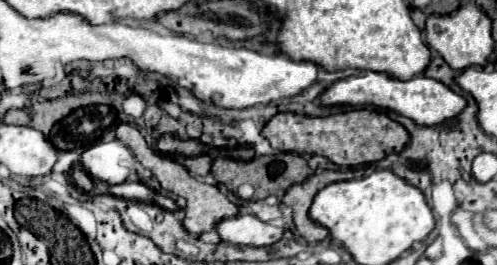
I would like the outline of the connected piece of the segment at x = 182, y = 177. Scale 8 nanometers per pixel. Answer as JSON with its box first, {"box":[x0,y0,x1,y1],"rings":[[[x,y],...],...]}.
{"box":[115,124,239,234],"rings":[[[119,124],[119,128],[115,132],[117,132],[117,138],[133,150],[133,154],[137,156],[137,160],[141,160],[141,164],[153,172],[153,176],[161,182],[161,188],[165,188],[167,192],[177,194],[177,196],[181,196],[181,198],[187,200],[185,218],[183,218],[183,226],[187,228],[187,232],[193,232],[193,234],[211,232],[211,230],[215,230],[215,224],[219,224],[219,220],[233,218],[233,216],[239,214],[239,206],[233,204],[217,186],[211,186],[211,184],[195,180],[185,166],[181,166],[179,162],[175,162],[171,157],[151,150],[145,140],[139,142],[139,138],[143,138],[143,136],[137,130],[135,124]]]}

